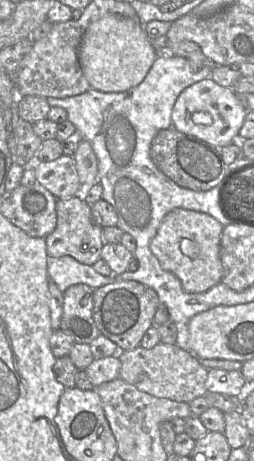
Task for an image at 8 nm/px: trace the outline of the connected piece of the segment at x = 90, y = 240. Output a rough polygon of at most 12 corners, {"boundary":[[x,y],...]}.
{"boundary":[[78,196],[56,201],[51,258],[100,259],[102,227]]}

